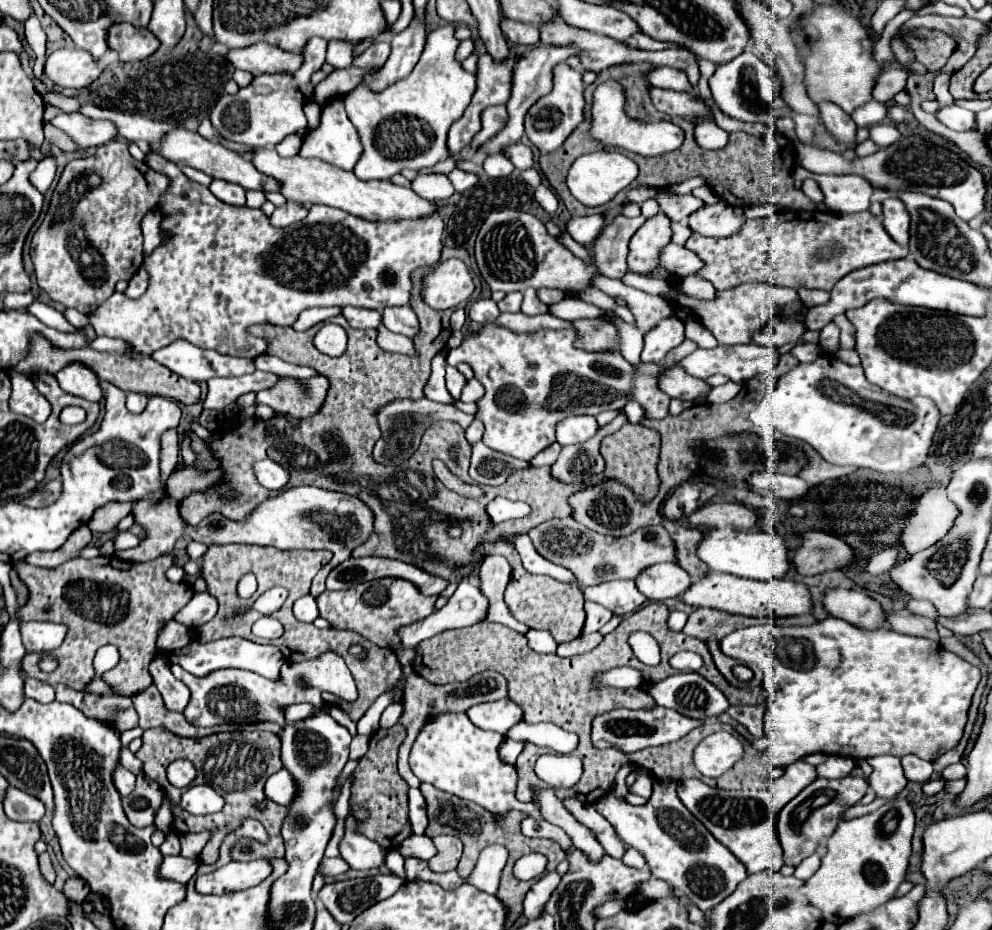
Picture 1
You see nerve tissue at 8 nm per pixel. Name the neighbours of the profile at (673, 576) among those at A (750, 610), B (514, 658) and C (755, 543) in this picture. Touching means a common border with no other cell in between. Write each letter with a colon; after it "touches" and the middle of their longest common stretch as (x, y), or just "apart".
A: touches (685, 590)
B: touches (656, 600)
C: apart

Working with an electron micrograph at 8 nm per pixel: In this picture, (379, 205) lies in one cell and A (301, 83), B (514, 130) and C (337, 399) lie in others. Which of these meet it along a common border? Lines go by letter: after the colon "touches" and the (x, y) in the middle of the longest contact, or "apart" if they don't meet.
A: touches (264, 147)
B: apart
C: apart

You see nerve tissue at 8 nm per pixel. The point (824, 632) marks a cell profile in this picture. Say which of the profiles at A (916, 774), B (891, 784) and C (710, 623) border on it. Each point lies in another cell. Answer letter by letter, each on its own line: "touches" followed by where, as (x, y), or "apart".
A: touches (917, 756)
B: touches (884, 754)
C: touches (725, 636)

